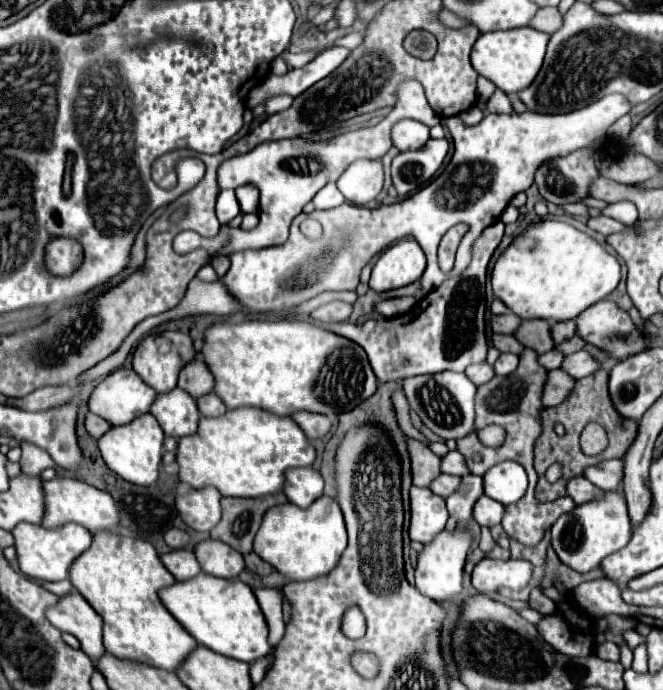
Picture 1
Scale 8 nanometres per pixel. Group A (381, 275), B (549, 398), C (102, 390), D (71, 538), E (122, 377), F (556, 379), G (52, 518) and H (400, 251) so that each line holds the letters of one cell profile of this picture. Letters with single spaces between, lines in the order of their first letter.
A H
B F
C E
D
G

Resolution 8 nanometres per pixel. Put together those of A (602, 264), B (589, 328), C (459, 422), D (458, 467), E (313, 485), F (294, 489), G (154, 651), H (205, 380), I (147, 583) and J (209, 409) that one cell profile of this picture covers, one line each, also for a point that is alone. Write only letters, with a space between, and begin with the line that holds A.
A
B
C
D
E F
G I
H
J

